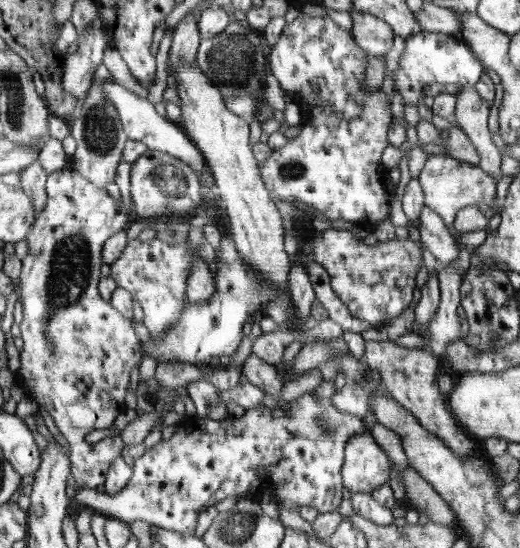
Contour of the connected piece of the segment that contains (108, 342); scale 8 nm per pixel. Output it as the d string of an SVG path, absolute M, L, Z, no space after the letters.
M66 168L52 173L47 177L45 183L45 192L47 192L47 203L43 210L37 215L37 222L33 223L33 230L29 231L27 239L28 248L27 255L22 259L21 272L18 282L21 286L21 297L18 301L21 303L23 310L23 319L20 324L21 338L24 341L23 350L20 352L20 369L17 371L16 380L19 385L24 388L27 396L31 396L39 404L39 408L44 408L53 417L55 424L59 428L59 432L65 436L65 440L70 446L70 458L72 461L72 475L75 478L78 486L86 489L96 489L101 486L106 480L111 462L115 461L123 451L125 444L120 435L107 436L97 443L88 443L85 441L87 434L91 434L93 430L101 430L101 428L110 428L113 420L119 416L119 410L125 406L125 394L127 394L127 386L131 380L131 372L133 368L141 362L143 353L140 351L140 344L135 330L131 325L132 319L125 318L123 313L115 312L115 307L107 304L99 289L99 278L101 278L101 264L103 264L103 250L105 241L111 238L114 234L120 233L123 229L128 228L132 223L129 220L129 210L123 205L123 201L112 198L103 187L98 187L85 178L79 175L73 168Z

